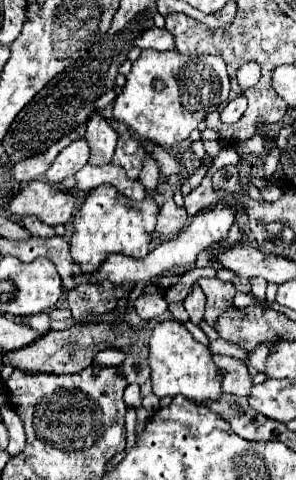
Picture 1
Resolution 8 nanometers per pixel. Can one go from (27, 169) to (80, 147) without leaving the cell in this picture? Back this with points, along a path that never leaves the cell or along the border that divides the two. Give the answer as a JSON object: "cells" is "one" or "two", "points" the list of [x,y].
{"cells":"two","points":[[44,180],[45,172],[51,167],[59,152],[66,148],[72,140]]}

